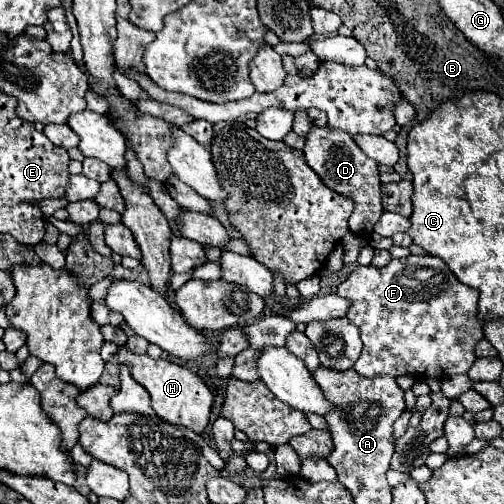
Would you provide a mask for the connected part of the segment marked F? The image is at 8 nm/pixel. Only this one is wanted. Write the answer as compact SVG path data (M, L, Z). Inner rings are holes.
M411 255L385 267L357 267L339 285L337 295L351 301L347 319L361 331L363 353L353 365L365 377L419 375L445 379L467 373L475 363L475 345L483 339L477 317L479 293L463 285L443 259Z

